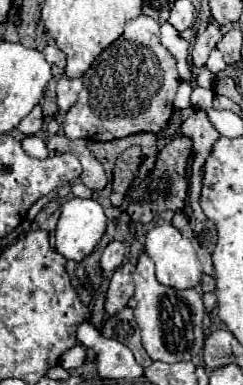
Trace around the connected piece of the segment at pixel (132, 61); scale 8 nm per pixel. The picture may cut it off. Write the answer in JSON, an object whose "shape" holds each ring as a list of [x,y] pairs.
{"shape":[[[149,16],[129,20],[121,38],[105,48],[83,74],[79,100],[63,118],[67,138],[115,140],[139,132],[161,132],[173,112],[173,98],[179,86],[175,60],[159,42],[159,24]]]}

